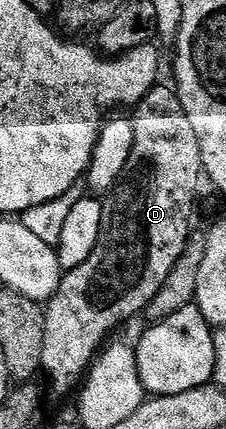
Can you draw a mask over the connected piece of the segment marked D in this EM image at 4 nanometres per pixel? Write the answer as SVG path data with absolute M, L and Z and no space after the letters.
M157 85L149 89L146 97L136 104L130 118L134 145L128 158L126 178L107 192L103 200L98 241L82 265L73 271L63 272L58 289L44 307L40 371L48 378L56 395L66 394L87 376L89 367L109 338L107 335L115 327L122 326L127 319L134 318L139 311L141 314L147 308L158 289L162 289L166 277L170 277L170 269L180 260L184 246L188 244L188 214L196 199L196 186L202 180L198 137L194 137L194 129L190 129L190 121L171 86Z

